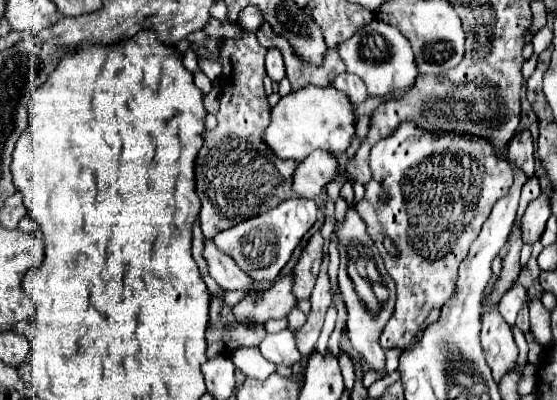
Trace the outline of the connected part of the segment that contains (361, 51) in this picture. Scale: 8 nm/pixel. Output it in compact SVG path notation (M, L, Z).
M373 19L369 25L357 31L349 41L339 43L337 51L347 67L347 73L359 75L365 81L369 97L387 97L391 93L405 91L415 83L417 67L411 45L393 25Z

